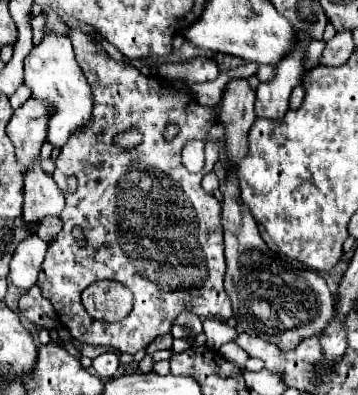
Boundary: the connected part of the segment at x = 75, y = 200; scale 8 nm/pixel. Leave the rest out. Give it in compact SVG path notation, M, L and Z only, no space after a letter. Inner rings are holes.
M68 29L66 33L74 45L78 65L82 67L92 93L94 93L94 119L86 129L80 129L60 151L56 169L52 173L58 189L66 195L66 207L60 215L64 227L56 235L54 241L48 245L46 259L42 263L38 285L42 289L42 295L52 303L58 321L70 331L70 335L88 345L104 345L112 347L122 353L138 353L146 349L156 337L162 337L170 333L170 327L174 319L182 311L196 313L198 317L214 317L222 315L226 319L232 317L230 299L224 291L224 235L222 235L222 207L216 201L216 197L204 193L200 187L200 181L206 173L210 173L218 161L218 145L206 143L206 161L204 169L198 173L190 173L182 165L182 147L190 139L206 139L206 133L210 131L210 109L200 107L192 93L188 89L176 89L164 83L156 77L144 77L136 67L122 67L116 61L110 61L108 53L100 49L100 45L94 41L94 37L80 29ZM176 123L180 127L180 133L172 141L164 141L162 133L164 127ZM138 127L144 131L144 137L150 141L144 141L144 145L122 151L114 147L112 139L130 129ZM68 175L74 175L78 179L78 191L68 193L66 191L66 179ZM80 227L86 239L86 245L80 245L72 239L72 229ZM94 281L118 281L124 287L128 287L134 295L134 309L126 315L120 323L104 323L92 319L82 301L80 293Z

